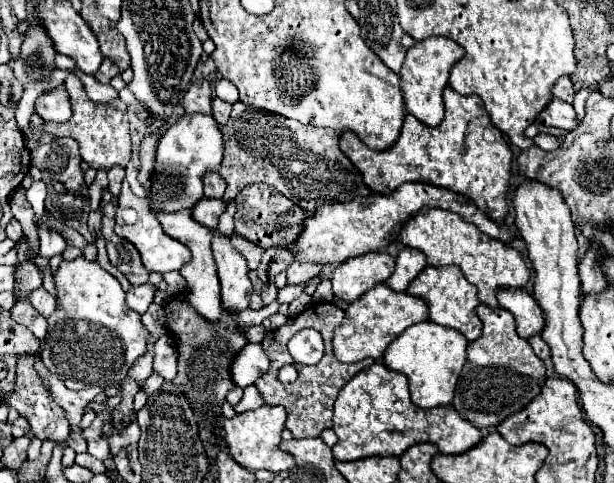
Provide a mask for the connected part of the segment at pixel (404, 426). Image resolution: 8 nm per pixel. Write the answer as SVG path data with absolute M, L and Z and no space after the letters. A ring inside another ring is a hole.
M374 362L366 370L358 372L338 394L334 404L334 432L338 442L334 444L336 460L360 460L366 456L400 456L406 448L432 442L442 454L460 454L476 446L482 440L482 432L470 426L452 406L440 406L420 410L410 400L408 378L390 370L382 362Z

